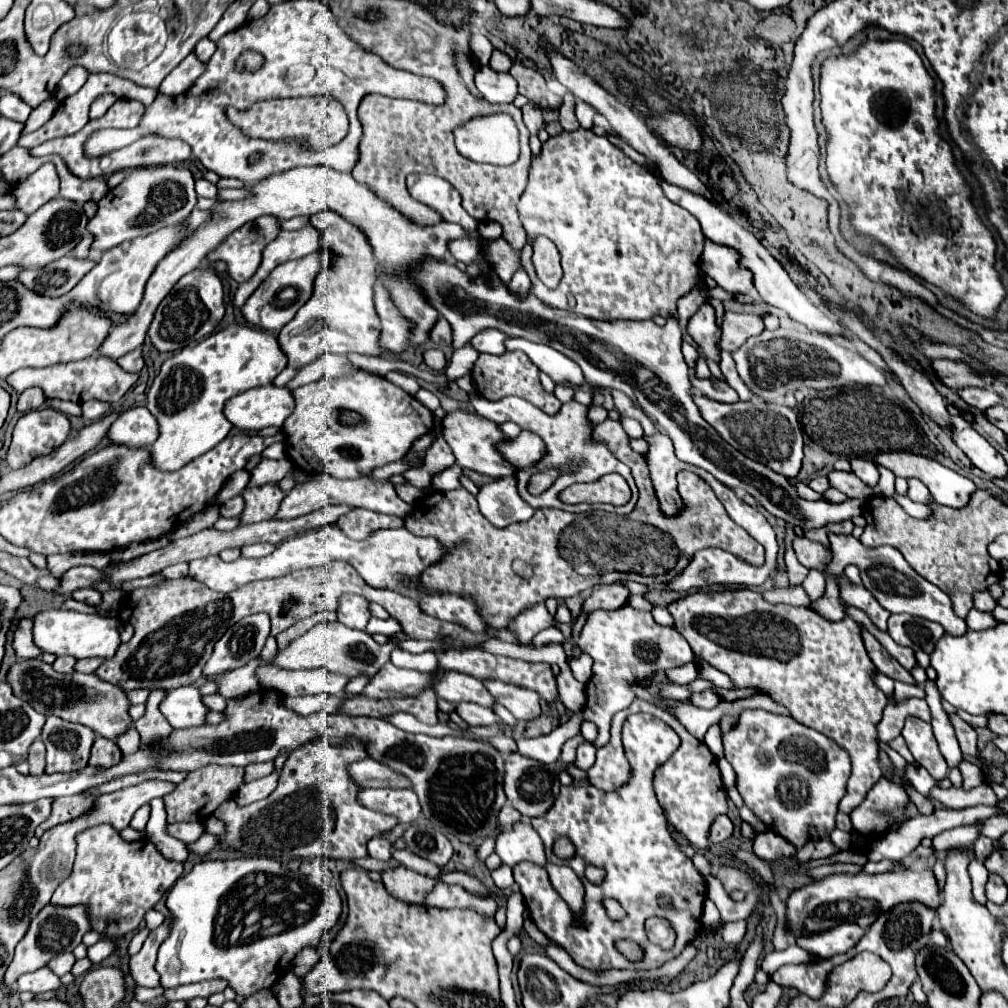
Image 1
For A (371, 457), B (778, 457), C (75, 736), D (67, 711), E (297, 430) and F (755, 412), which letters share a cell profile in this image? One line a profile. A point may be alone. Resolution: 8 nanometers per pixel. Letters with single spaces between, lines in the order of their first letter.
A E
B F
C
D

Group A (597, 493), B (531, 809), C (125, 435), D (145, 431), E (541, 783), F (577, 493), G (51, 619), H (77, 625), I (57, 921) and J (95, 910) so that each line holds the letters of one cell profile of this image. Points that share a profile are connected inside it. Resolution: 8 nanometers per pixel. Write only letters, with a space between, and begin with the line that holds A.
A F
B E
C D
G H
I
J

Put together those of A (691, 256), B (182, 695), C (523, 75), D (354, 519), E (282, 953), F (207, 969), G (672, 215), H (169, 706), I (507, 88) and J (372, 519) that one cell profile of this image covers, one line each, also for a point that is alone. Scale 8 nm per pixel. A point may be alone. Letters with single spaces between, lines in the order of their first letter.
A G
B H
C
D J
E F
I

